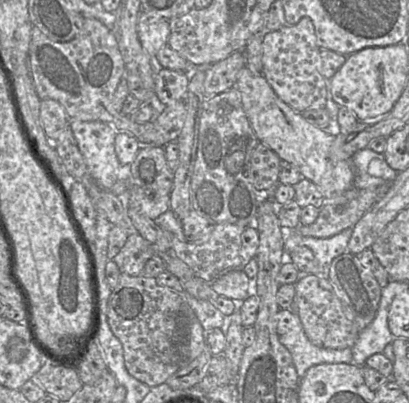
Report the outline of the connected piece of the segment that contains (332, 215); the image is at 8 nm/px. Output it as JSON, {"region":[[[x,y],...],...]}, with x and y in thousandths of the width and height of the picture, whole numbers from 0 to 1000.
{"region":[[[856,467],[834,484],[795,491],[778,541],[753,561],[733,558],[721,573],[738,586],[804,591],[861,566],[936,486],[941,467]]]}

